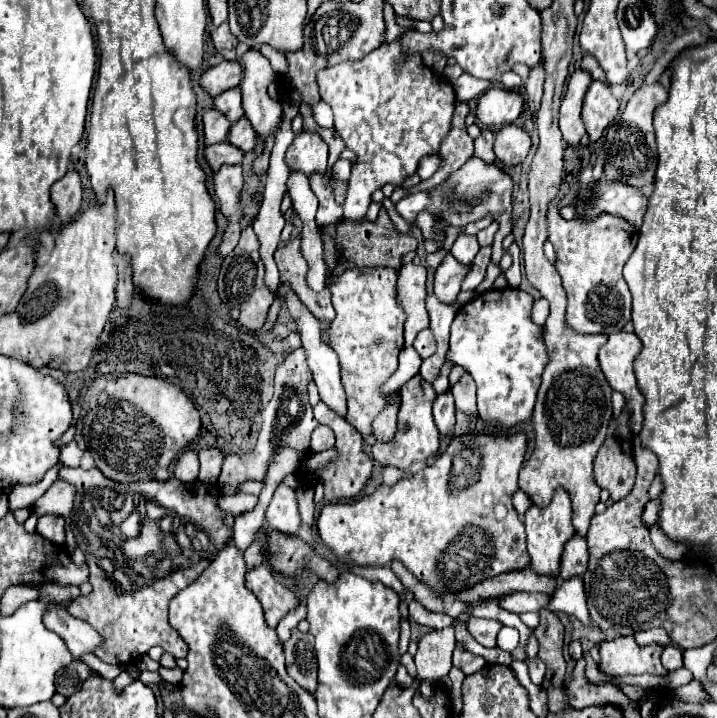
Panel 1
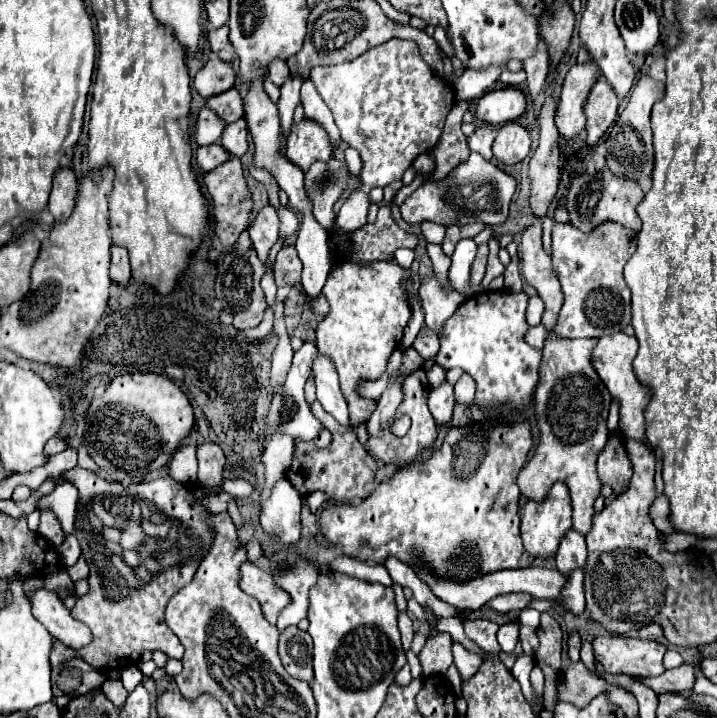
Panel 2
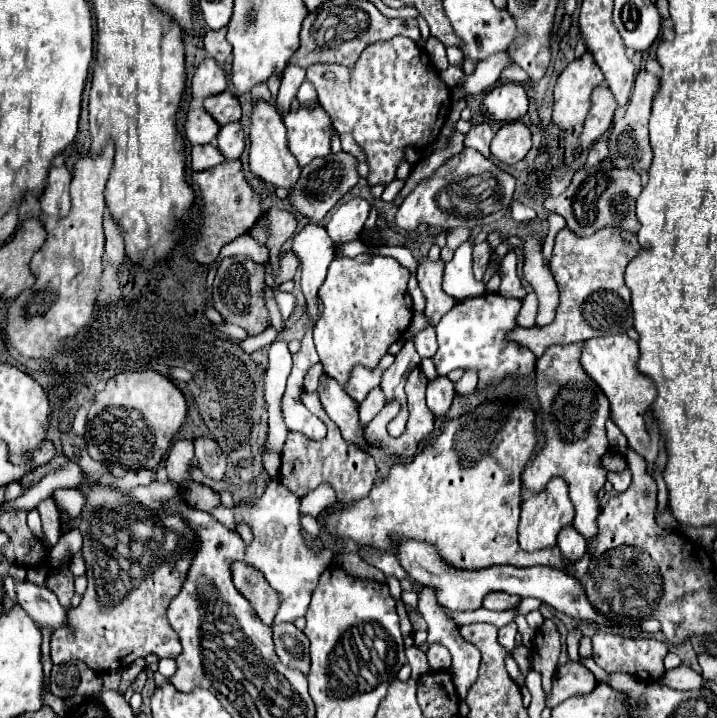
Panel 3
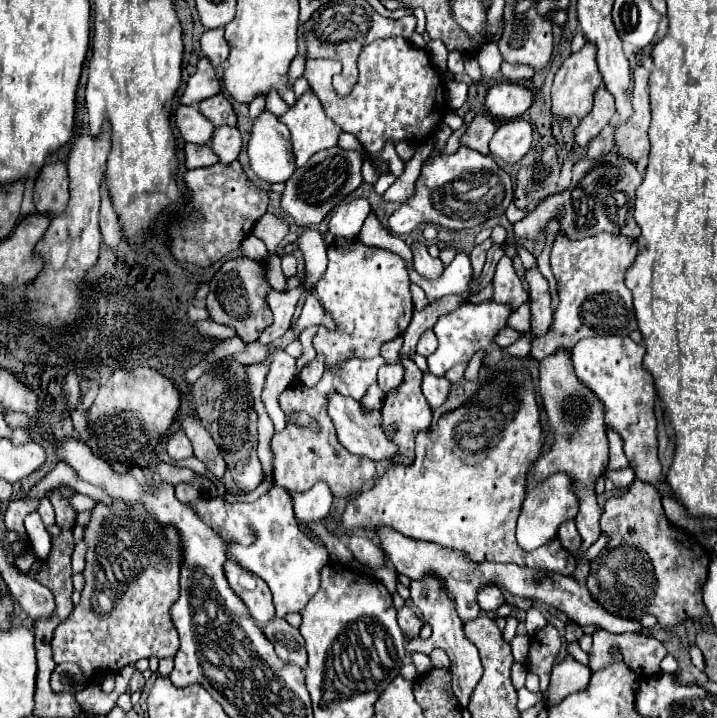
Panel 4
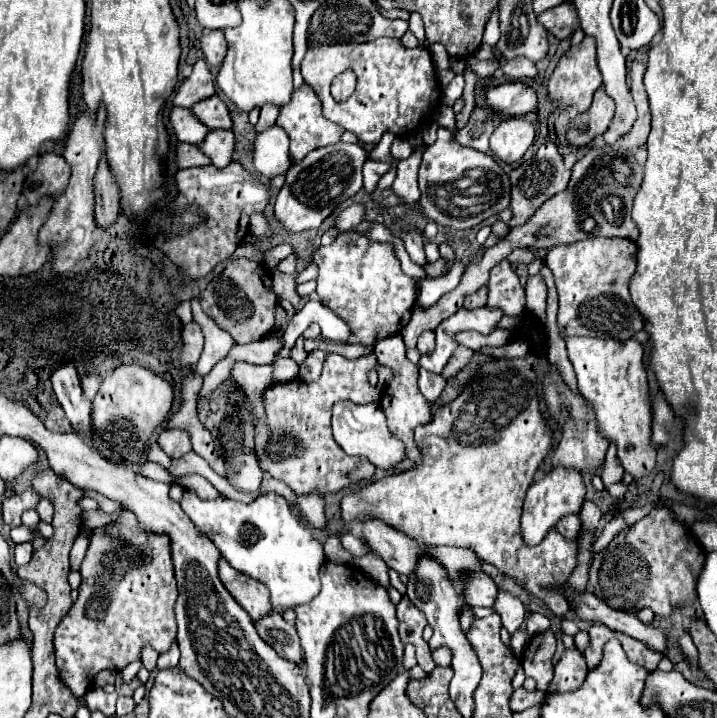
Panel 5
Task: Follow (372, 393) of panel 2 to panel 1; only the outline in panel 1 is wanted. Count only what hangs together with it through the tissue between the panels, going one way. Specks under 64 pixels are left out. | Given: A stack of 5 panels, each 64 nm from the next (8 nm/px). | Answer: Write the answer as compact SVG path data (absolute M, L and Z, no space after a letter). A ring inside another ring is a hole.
M413 346L410 348L402 348L400 356L398 356L398 368L396 372L384 382L384 388L380 392L396 392L408 378L412 378L418 370L420 370L422 358L416 352Z

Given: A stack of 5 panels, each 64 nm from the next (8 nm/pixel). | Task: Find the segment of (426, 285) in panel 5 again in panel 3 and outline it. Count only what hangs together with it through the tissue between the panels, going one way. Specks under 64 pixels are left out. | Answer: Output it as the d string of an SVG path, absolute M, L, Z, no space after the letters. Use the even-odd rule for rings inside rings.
M464 242L454 252L454 258L446 264L442 290L456 296L456 300L484 294L482 282L476 282L472 274L472 244L470 242ZM380 246L371 248L372 254L390 256L396 258L400 264L406 267L412 274L416 272L418 262L412 255L411 251L405 246Z

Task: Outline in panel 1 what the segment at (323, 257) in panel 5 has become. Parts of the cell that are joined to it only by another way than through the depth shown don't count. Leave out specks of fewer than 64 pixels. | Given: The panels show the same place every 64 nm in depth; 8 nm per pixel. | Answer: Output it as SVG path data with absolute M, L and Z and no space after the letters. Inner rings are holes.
M348 268L328 286L336 310L328 328L328 346L340 358L342 386L348 400L346 420L362 436L372 434L372 420L386 406L388 396L380 394L380 386L396 370L404 344L406 312L396 296L396 280L396 268Z

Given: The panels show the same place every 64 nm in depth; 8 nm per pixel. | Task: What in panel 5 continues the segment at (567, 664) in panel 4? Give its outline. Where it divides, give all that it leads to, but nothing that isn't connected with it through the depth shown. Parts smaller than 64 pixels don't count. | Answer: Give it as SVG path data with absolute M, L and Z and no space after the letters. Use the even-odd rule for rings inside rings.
M564 650L560 662L554 666L554 678L548 692L572 692L582 686L586 678L584 656L578 650Z

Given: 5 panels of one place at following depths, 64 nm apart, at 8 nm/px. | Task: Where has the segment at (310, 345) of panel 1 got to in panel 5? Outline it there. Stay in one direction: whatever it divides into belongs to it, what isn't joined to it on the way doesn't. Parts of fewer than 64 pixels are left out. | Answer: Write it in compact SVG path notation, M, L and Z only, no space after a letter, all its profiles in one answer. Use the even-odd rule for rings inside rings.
M352 402L336 404L334 416L332 416L332 430L334 430L336 442L342 446L342 450L346 454L364 456L382 470L392 470L402 460L406 460L404 444L396 436L392 436L390 428L386 426L386 416L384 416L380 404L368 404L368 406L358 406Z

